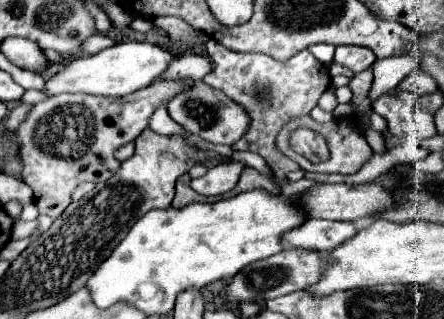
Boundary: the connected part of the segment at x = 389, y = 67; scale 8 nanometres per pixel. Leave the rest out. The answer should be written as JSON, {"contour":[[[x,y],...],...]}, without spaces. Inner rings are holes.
{"contour":[[[399,56],[399,58],[385,58],[373,64],[373,86],[369,90],[369,102],[373,104],[377,98],[385,96],[389,90],[397,88],[397,84],[407,78],[411,72],[417,70],[421,64],[419,56]]]}

